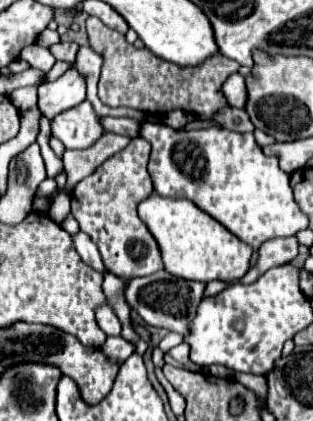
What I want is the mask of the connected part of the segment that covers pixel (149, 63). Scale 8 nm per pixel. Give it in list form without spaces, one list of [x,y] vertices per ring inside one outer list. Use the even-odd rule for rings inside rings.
[[[89,17],[87,19],[87,35],[89,35],[89,47],[103,57],[103,69],[99,79],[99,99],[109,107],[133,107],[139,111],[145,111],[149,115],[165,115],[173,109],[181,109],[185,113],[193,115],[205,115],[213,117],[221,109],[229,107],[221,87],[227,81],[229,75],[239,71],[239,63],[215,55],[207,59],[199,67],[179,67],[171,65],[169,61],[163,61],[155,57],[147,47],[137,49],[131,43],[125,41],[123,33],[109,29],[101,19]]]

